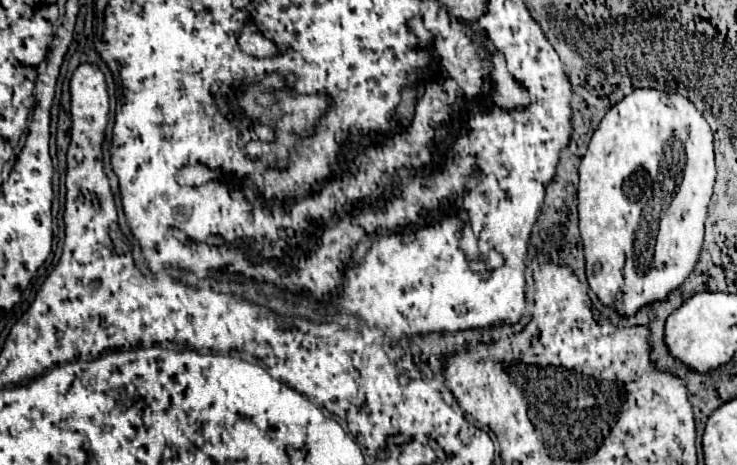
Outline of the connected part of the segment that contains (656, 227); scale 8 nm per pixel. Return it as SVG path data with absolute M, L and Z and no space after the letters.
M639 88L611 106L581 160L581 186L577 187L587 280L603 304L631 316L649 302L665 300L671 290L683 284L699 260L713 184L713 132L703 112L699 112L689 98L677 92Z

